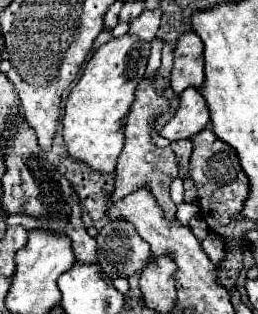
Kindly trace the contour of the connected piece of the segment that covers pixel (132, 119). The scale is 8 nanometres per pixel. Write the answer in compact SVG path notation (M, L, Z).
M155 72L155 76L143 78L137 86L135 102L133 102L133 108L129 108L129 116L125 122L125 146L117 158L115 190L111 194L111 202L119 202L121 198L125 198L131 192L137 192L139 188L149 188L149 192L155 196L157 204L163 208L165 220L175 220L177 206L173 204L171 196L169 196L169 184L177 178L177 172L179 172L175 154L171 148L163 148L163 150L157 148L151 140L151 122L169 112L169 100L165 98L165 94L159 94L155 88L157 76L159 76L159 72Z

